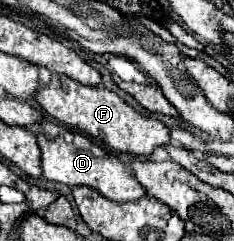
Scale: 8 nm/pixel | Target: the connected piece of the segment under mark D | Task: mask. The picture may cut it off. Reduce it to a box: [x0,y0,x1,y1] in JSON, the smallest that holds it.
[37,120,145,202]

